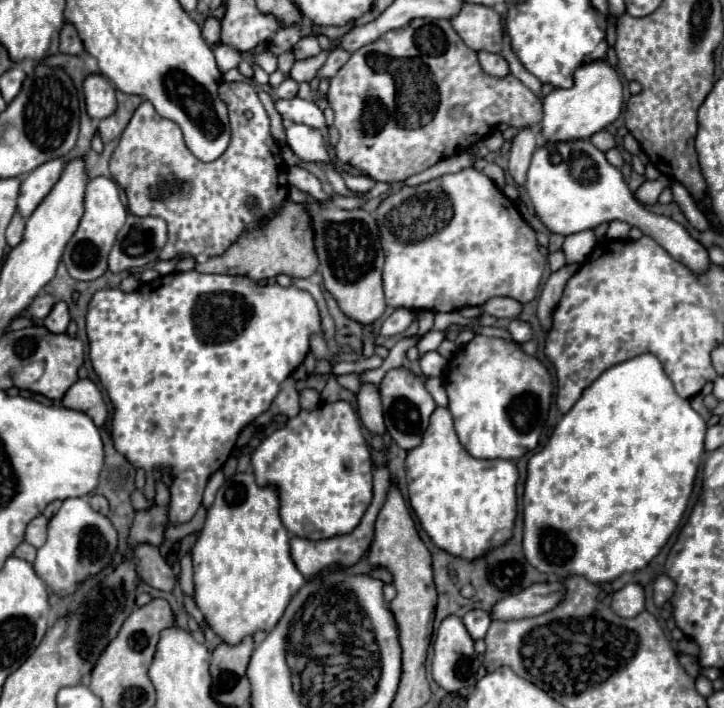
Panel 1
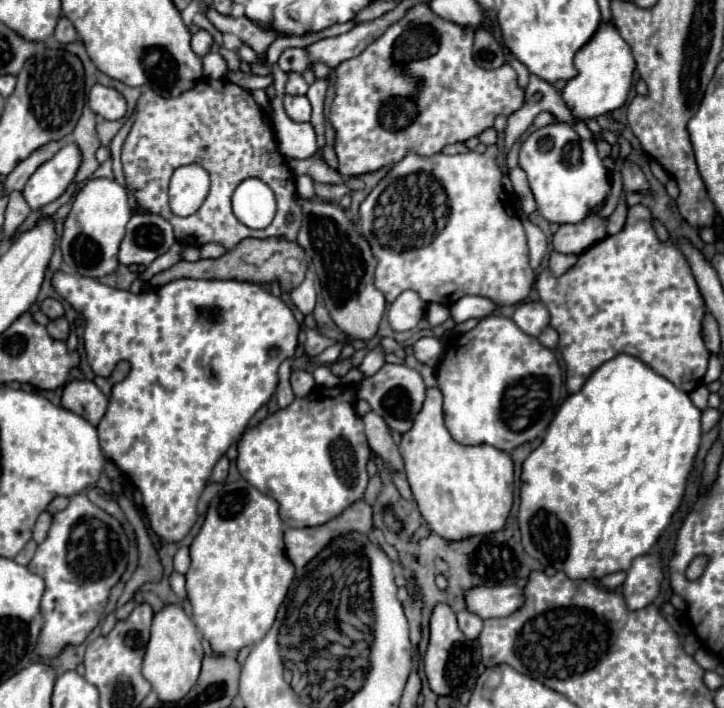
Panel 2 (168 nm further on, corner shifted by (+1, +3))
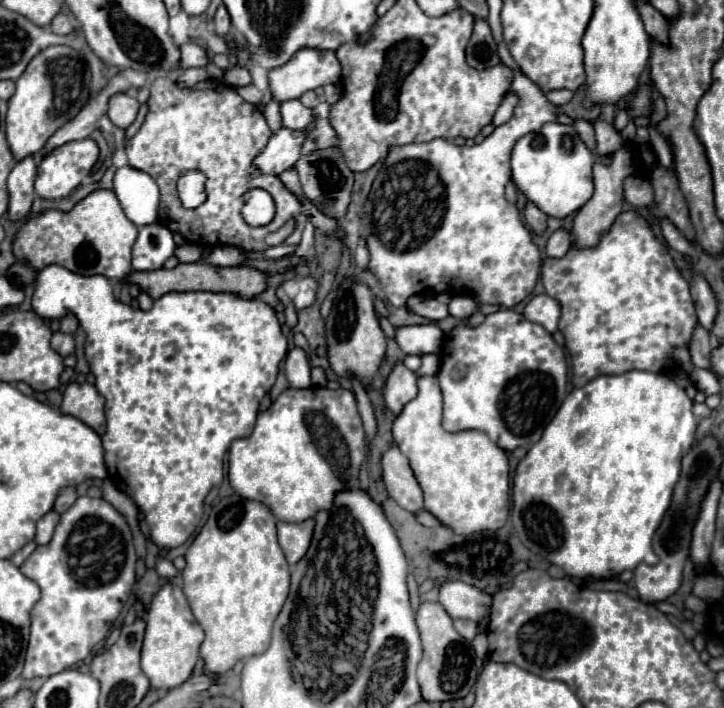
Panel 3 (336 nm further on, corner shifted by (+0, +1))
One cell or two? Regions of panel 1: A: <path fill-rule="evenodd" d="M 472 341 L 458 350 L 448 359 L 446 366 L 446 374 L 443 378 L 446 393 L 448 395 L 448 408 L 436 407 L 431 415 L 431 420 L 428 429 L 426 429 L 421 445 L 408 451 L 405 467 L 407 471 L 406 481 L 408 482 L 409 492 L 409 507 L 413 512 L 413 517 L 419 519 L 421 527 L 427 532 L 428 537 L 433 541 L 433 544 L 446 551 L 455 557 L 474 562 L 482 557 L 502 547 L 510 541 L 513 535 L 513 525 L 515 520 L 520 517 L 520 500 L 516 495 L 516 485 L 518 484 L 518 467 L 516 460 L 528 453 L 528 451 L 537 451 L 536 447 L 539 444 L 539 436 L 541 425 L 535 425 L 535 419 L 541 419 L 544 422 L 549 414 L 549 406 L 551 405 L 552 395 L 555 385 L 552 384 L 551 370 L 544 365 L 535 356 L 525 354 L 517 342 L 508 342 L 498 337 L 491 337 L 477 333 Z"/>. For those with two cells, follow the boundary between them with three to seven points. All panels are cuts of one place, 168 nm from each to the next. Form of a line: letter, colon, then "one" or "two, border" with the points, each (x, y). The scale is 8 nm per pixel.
A: two, border (448, 408), (459, 442), (473, 456), (514, 461)

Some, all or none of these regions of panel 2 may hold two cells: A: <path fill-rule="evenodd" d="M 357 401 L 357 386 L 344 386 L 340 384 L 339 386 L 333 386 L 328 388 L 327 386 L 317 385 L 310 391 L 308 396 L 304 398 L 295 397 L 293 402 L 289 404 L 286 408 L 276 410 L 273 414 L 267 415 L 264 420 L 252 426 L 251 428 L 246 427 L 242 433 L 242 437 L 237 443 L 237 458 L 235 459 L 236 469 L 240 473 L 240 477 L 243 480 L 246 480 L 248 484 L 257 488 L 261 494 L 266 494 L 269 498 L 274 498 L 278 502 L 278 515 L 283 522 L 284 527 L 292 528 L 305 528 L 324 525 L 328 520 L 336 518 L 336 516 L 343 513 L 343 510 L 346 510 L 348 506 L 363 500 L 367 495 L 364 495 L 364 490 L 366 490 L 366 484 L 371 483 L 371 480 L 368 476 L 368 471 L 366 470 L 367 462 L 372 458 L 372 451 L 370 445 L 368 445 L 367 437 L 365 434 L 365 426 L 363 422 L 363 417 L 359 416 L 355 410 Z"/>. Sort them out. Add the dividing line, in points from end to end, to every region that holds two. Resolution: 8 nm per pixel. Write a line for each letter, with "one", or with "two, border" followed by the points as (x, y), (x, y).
A: one

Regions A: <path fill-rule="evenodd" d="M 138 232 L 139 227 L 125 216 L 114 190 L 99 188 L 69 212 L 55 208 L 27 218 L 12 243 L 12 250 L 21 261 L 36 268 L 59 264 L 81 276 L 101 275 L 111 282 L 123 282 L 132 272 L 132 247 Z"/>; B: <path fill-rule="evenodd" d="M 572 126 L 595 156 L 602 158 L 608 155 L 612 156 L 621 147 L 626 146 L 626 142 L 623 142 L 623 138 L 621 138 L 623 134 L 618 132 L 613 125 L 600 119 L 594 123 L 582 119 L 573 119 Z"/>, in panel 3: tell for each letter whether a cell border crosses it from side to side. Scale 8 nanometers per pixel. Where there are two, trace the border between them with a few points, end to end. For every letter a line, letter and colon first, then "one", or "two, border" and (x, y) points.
A: one
B: two, border (594, 123), (594, 138), (595, 153)

